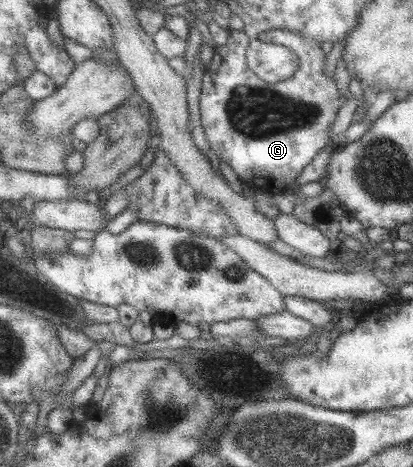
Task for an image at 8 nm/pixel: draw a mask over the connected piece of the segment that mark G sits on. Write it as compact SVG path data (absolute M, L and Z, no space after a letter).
M273 29L261 33L260 39L269 44L290 47L301 58L299 71L277 84L265 82L248 65L250 36L244 30L232 30L227 44L214 47L212 62L204 71L200 115L214 158L220 158L230 165L241 180L251 180L256 184L266 181L270 186L285 191L296 186L295 180L299 178L299 174L331 142L331 130L337 120L336 113L344 104L344 94L339 89L336 75L331 76L325 72L327 53L315 38L291 30Z

